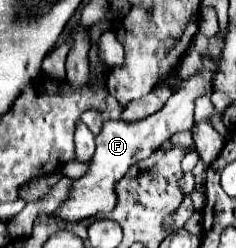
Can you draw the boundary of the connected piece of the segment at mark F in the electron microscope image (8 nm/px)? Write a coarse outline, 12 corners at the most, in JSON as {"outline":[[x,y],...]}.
{"outline":[[219,60],[181,78],[157,114],[103,122],[91,168],[53,212],[65,222],[109,212],[115,184],[175,132],[191,130]]}

